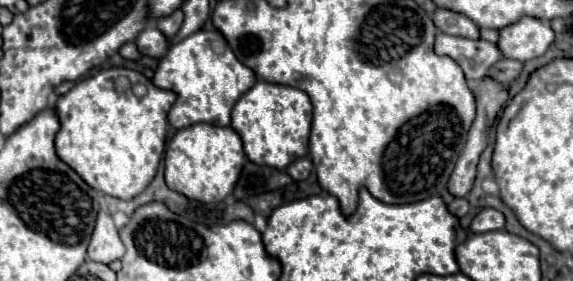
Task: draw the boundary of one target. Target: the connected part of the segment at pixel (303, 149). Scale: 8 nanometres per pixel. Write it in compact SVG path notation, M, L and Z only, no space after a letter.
M257 81L235 103L231 113L231 127L241 135L245 155L253 163L269 165L275 169L287 169L289 163L309 155L311 119L313 107L305 91L289 85Z

